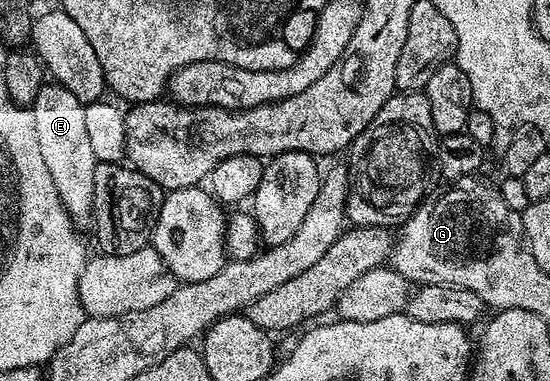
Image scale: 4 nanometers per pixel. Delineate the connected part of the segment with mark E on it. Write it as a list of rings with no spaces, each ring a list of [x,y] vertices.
[[[44,84],[32,109],[36,120],[36,144],[40,144],[40,156],[44,156],[44,164],[52,176],[52,184],[56,184],[56,192],[75,227],[89,227],[94,216],[94,173],[99,160],[92,152],[92,144],[88,140],[88,132],[84,125],[84,104],[76,100],[76,96],[68,92],[68,88],[57,84]]]

